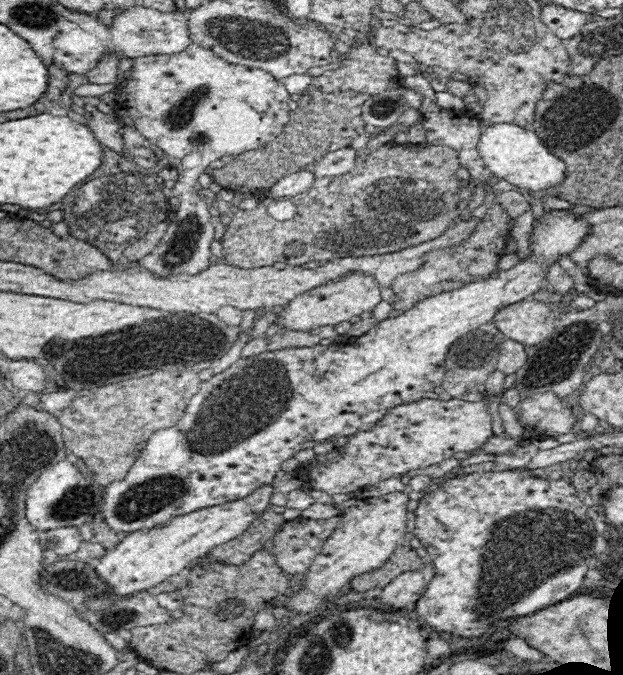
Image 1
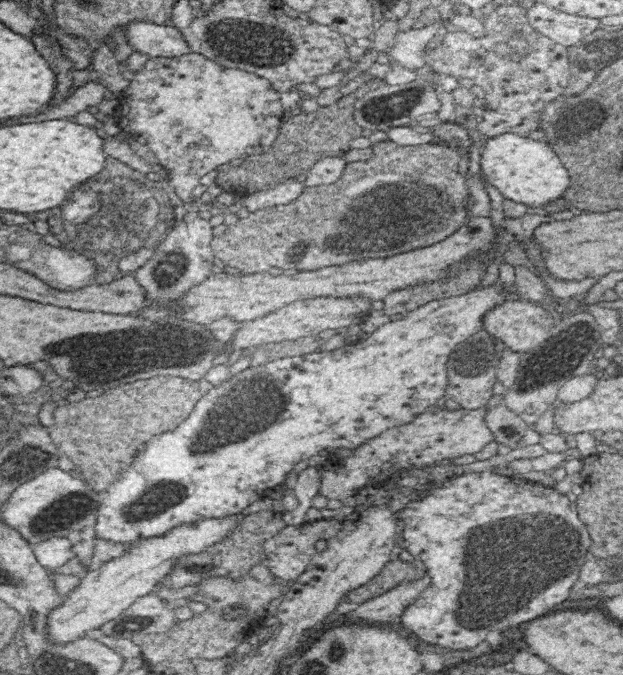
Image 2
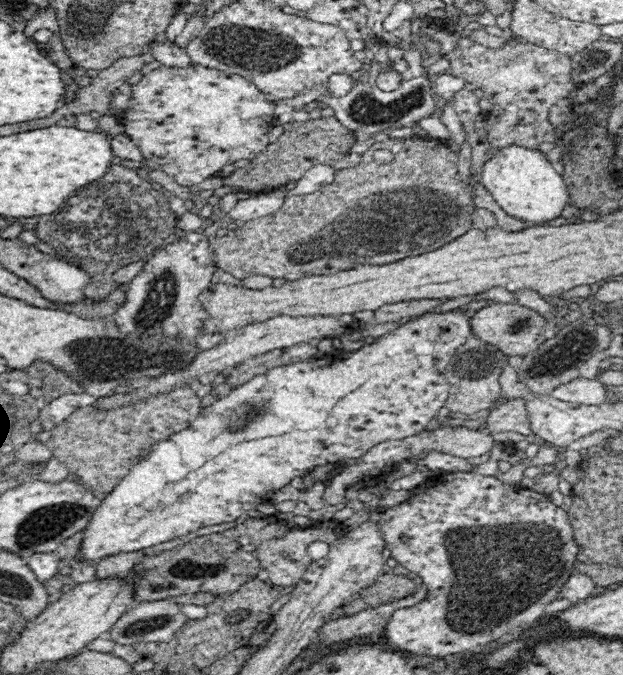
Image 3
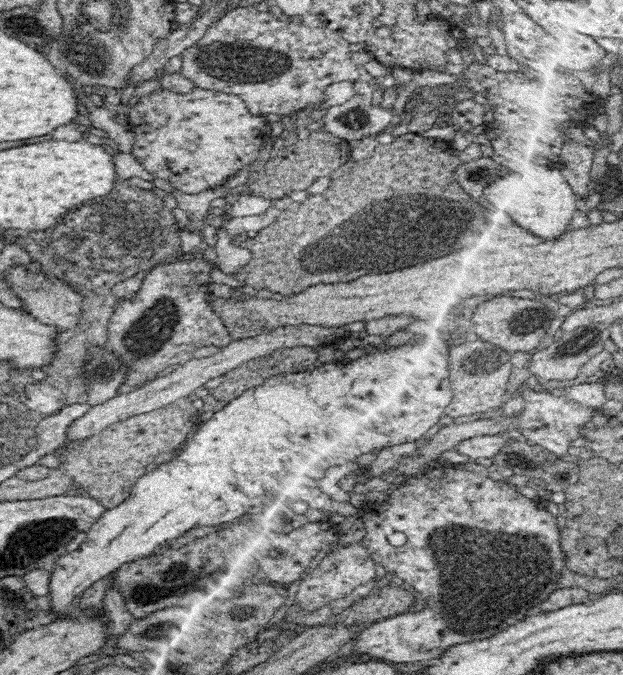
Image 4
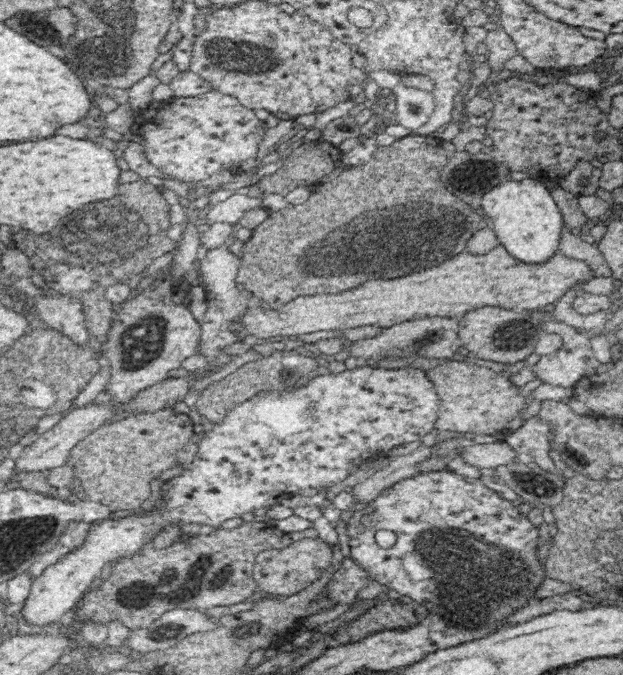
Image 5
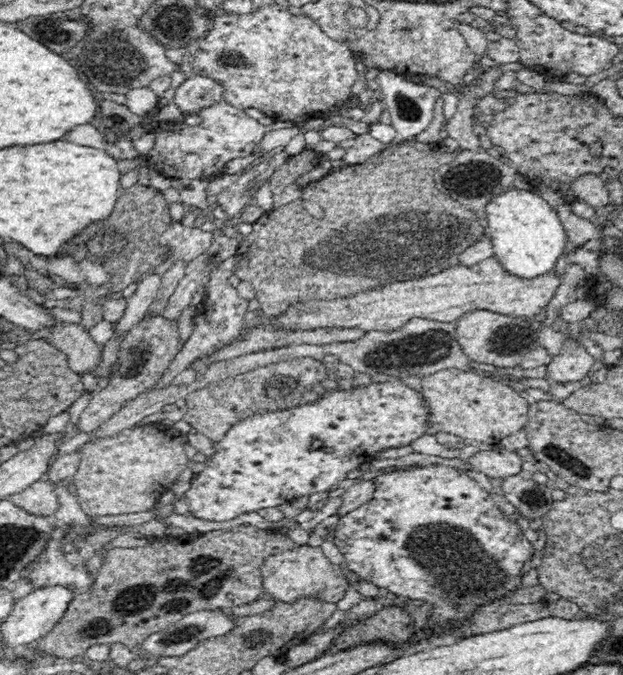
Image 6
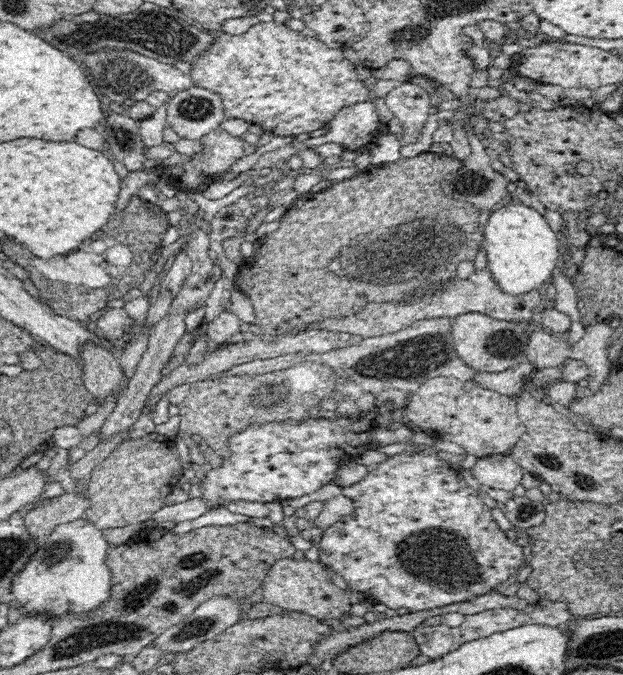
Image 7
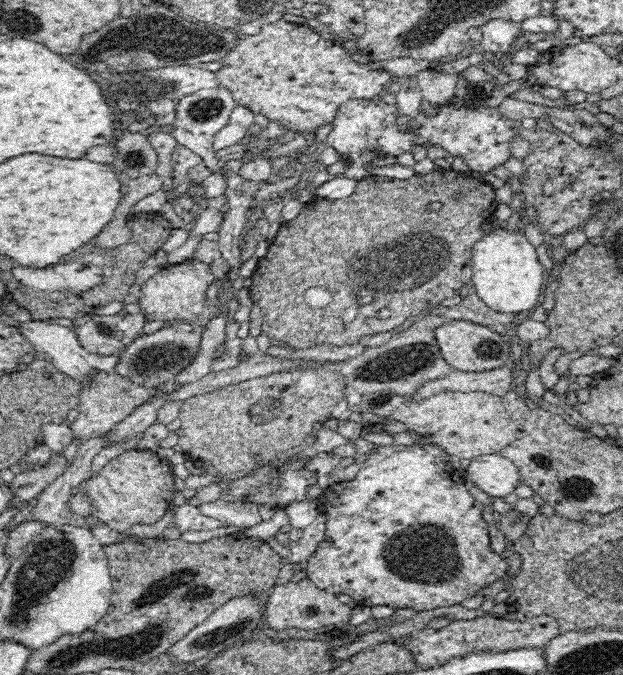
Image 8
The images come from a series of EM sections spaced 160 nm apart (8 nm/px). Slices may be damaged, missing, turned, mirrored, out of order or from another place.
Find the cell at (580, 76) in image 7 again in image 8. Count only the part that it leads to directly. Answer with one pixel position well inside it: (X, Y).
(586, 67)

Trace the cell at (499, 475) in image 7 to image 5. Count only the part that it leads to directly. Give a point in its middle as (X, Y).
(490, 457)

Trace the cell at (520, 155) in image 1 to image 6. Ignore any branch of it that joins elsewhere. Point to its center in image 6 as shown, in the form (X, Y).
(528, 237)

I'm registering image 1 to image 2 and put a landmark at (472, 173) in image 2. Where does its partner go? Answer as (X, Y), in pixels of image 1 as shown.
(472, 173)

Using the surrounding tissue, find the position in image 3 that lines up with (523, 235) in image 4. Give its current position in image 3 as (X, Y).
(511, 243)

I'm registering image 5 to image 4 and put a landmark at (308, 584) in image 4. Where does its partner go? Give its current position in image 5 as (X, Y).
(308, 590)

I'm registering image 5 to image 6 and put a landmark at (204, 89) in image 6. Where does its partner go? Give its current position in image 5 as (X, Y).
(203, 92)

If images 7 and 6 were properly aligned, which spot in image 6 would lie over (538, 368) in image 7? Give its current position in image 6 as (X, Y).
(538, 367)

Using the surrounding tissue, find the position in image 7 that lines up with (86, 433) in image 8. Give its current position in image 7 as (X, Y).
(93, 437)

